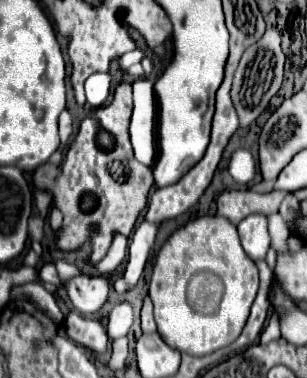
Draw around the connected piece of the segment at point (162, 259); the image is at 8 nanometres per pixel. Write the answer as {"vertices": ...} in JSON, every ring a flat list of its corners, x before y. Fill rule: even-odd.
{"vertices":[[206,215,176,230,156,256,150,280,150,298,154,302,154,318,162,340,170,348,178,348,190,356,206,356,232,344,250,314,250,306,258,290,258,268,240,246,236,226,217,215],[196,272,212,272,222,280,222,304,218,310,194,310,188,304,186,288]]}

